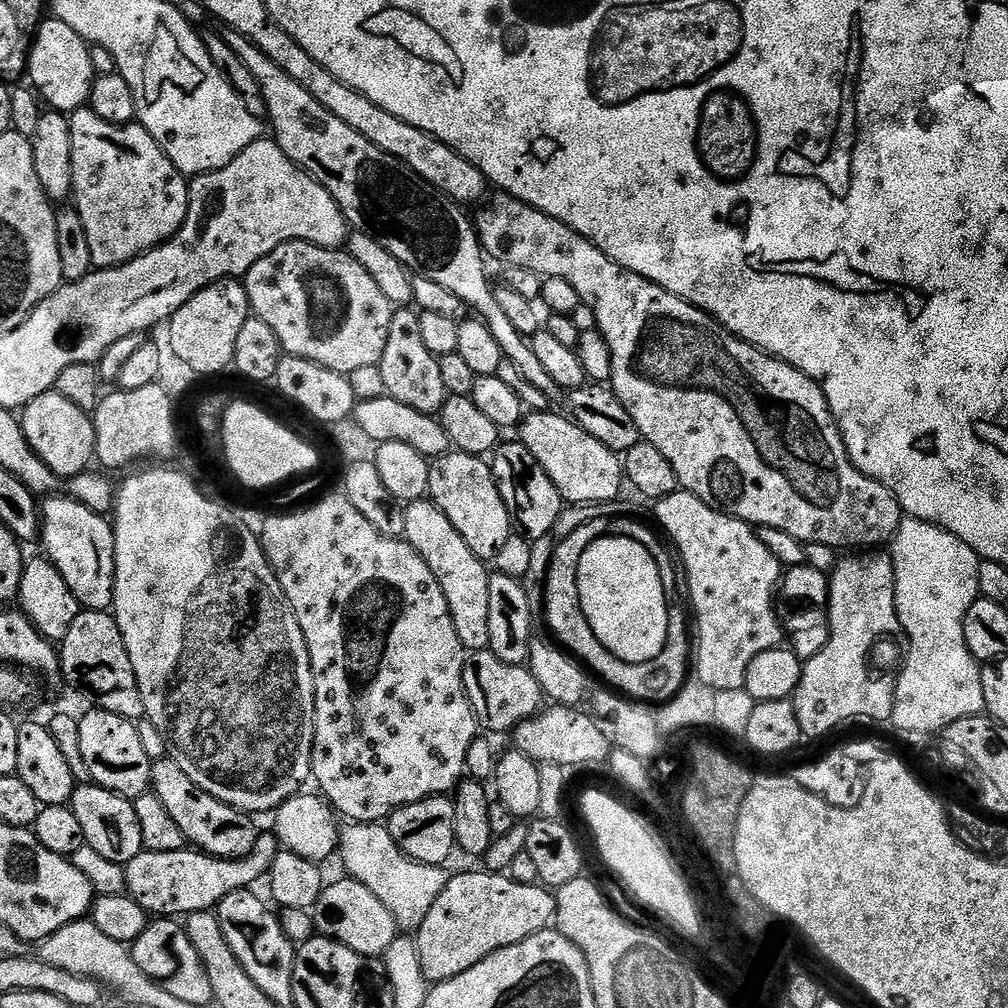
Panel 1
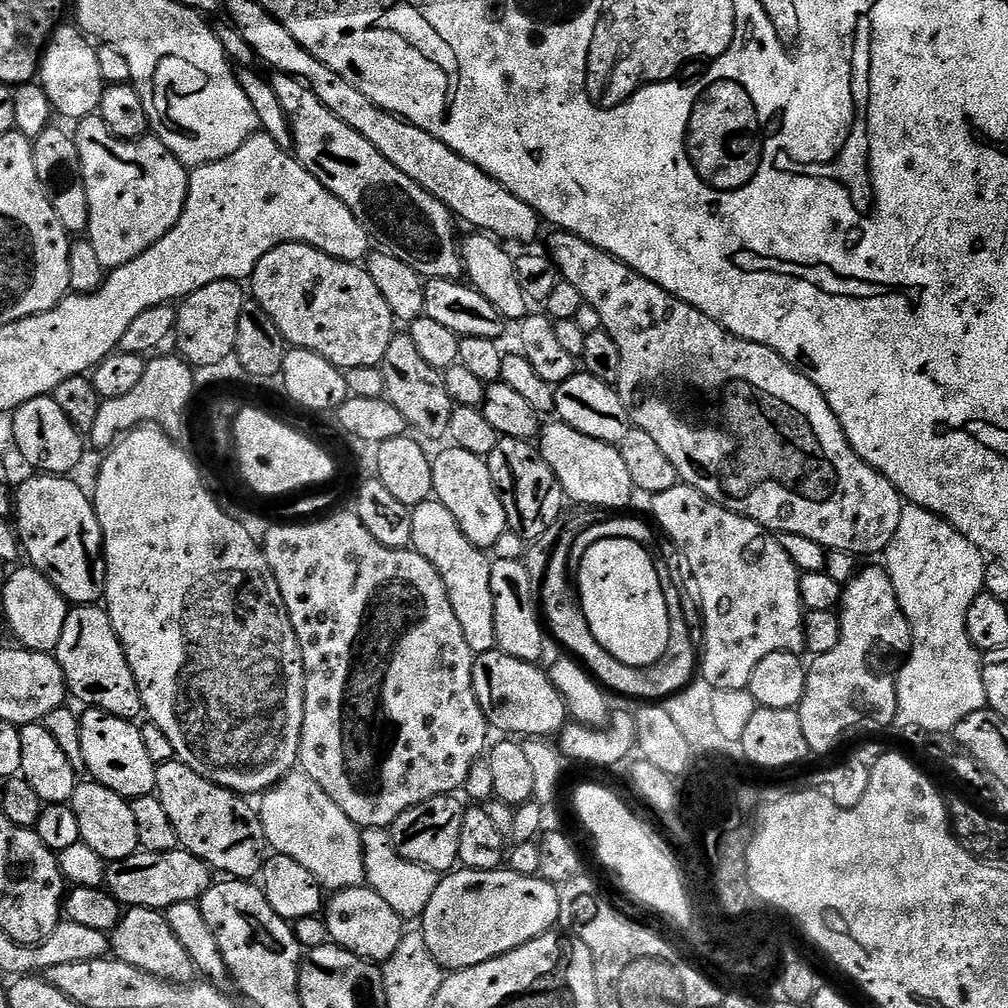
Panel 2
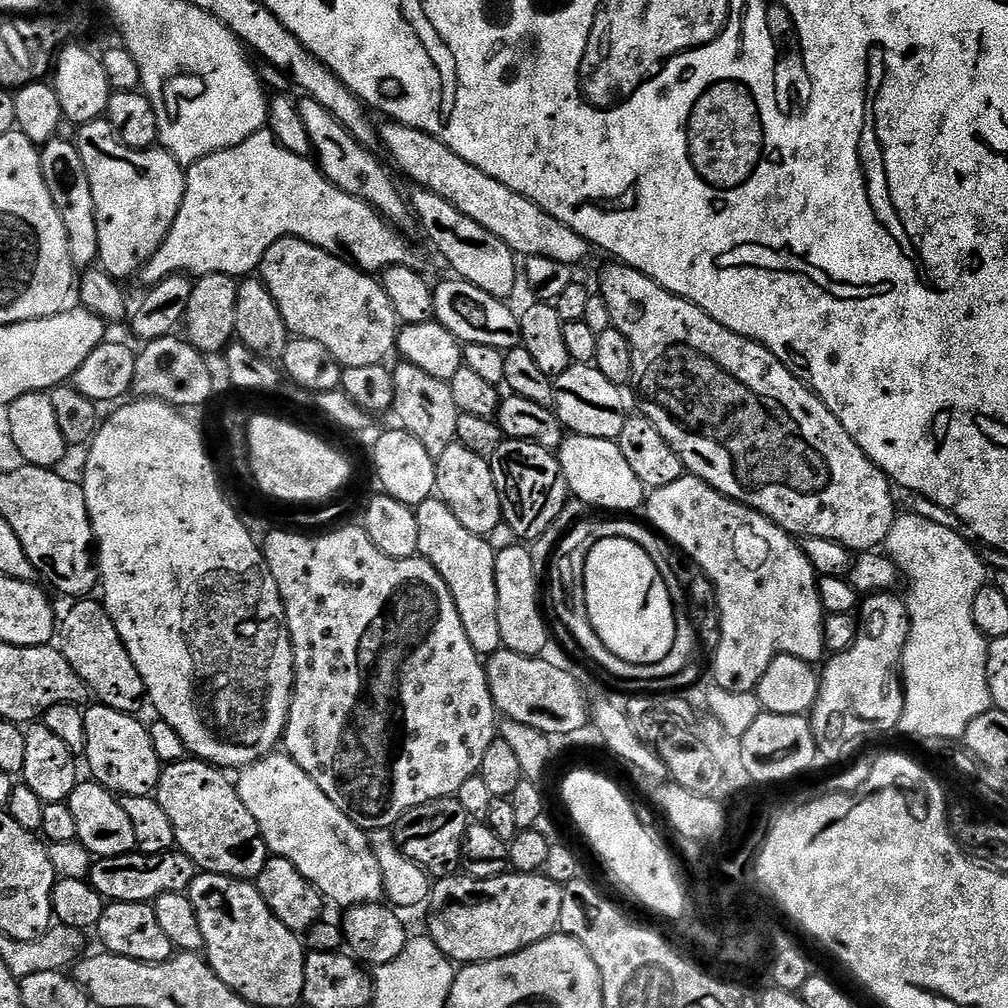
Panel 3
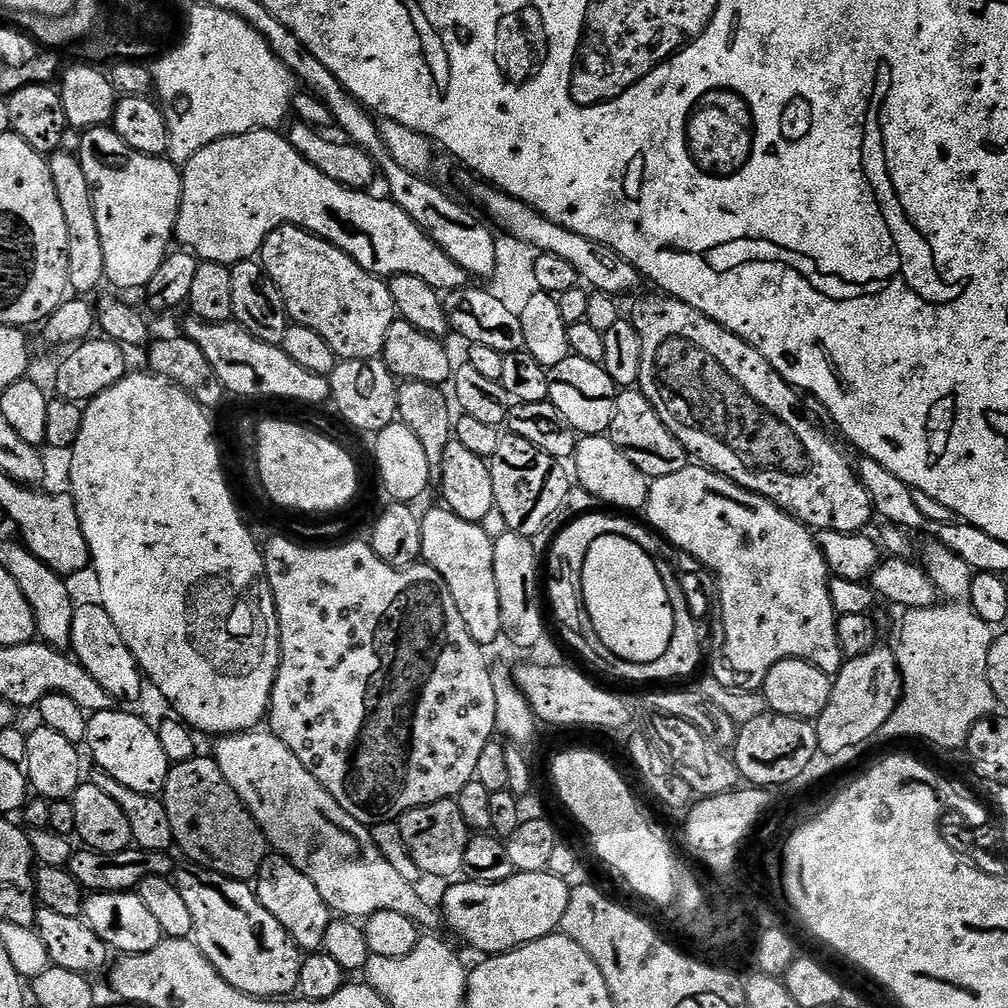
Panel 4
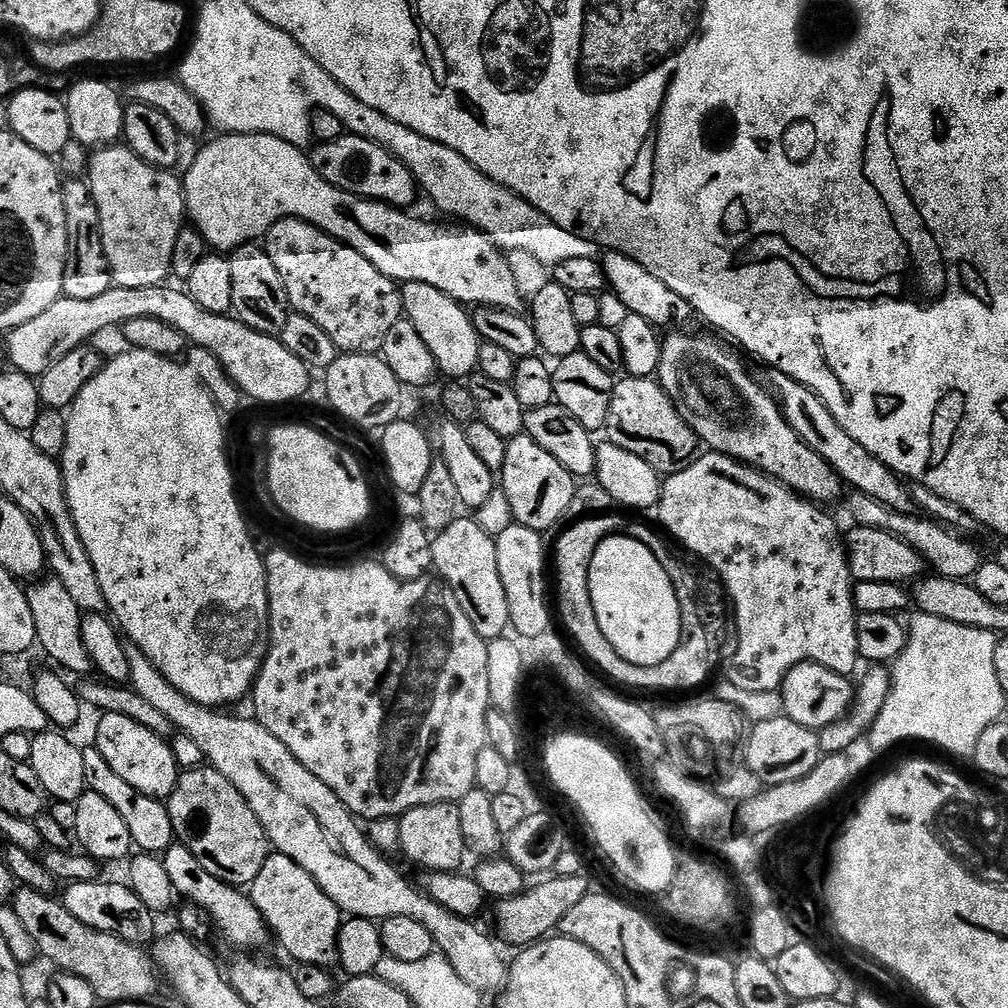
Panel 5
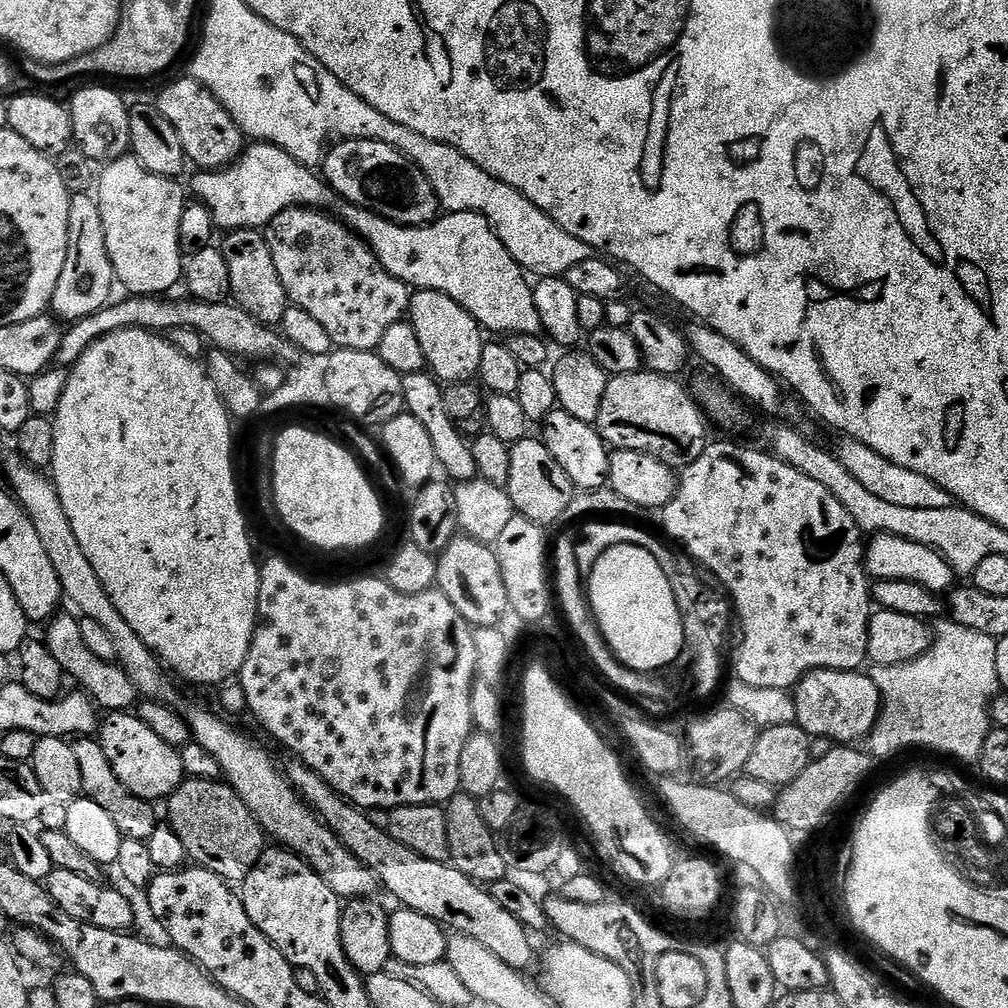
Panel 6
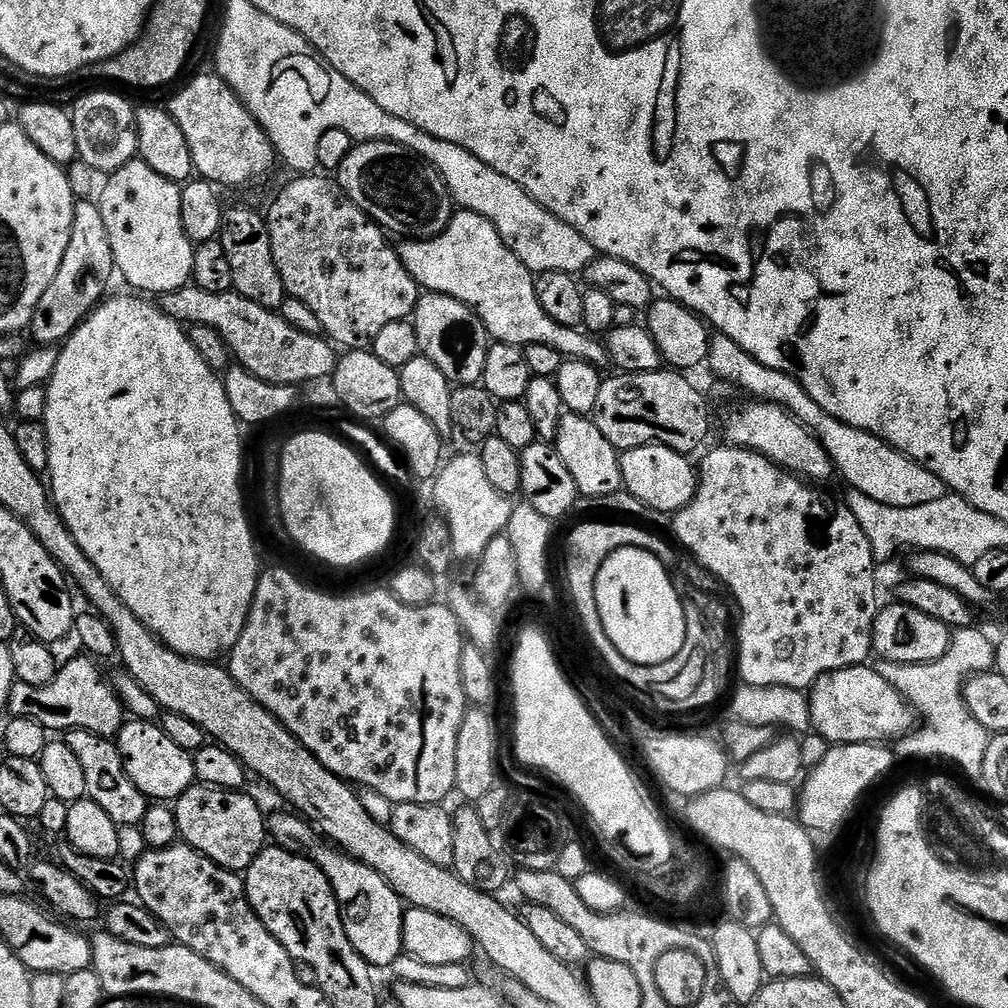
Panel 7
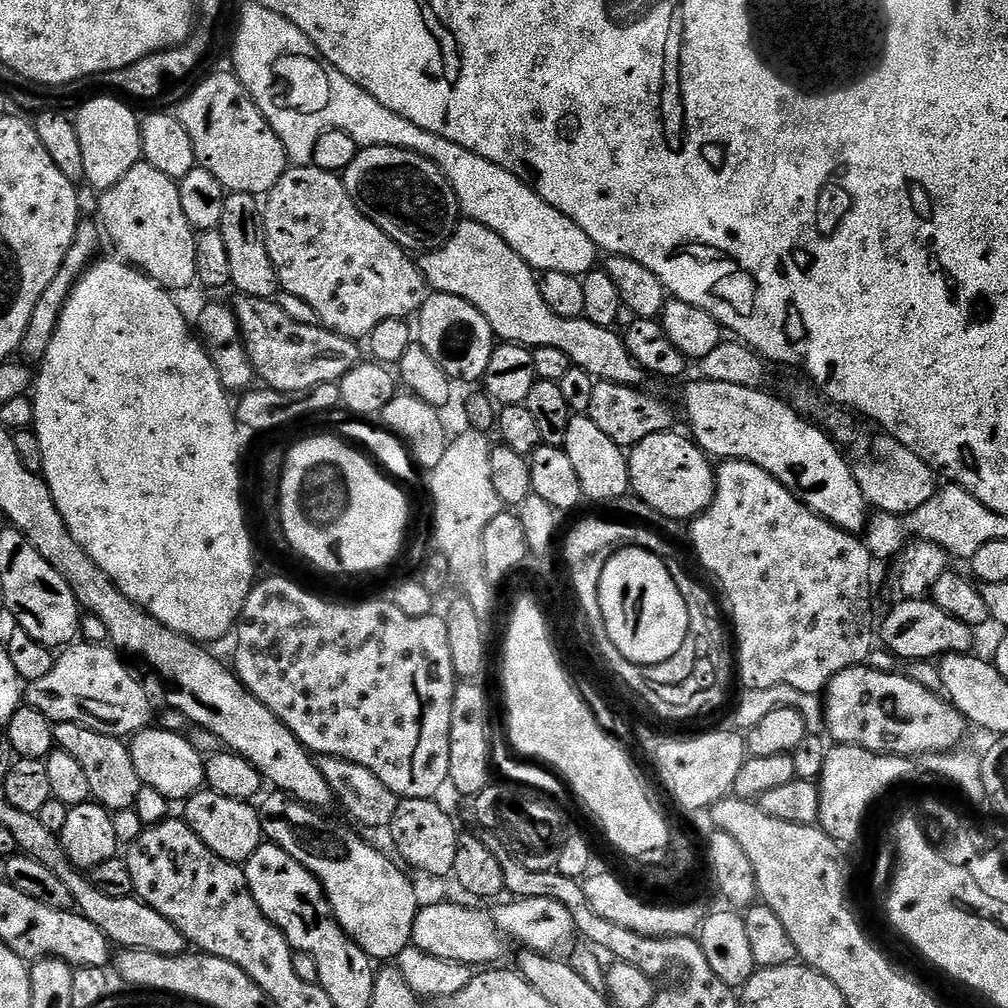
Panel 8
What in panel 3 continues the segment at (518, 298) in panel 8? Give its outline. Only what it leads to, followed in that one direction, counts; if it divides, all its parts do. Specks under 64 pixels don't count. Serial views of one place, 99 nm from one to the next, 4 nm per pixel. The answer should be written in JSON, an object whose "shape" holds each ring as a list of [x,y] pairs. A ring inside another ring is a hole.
{"shape":[[[261,130],[238,146],[210,154],[197,164],[187,165],[178,218],[174,218],[174,226],[170,226],[162,246],[158,246],[154,255],[144,263],[142,277],[148,286],[173,274],[187,274],[193,278],[226,274],[244,278],[259,269],[260,260],[271,244],[287,236],[304,240],[332,256],[339,256],[369,274],[379,274],[399,264],[408,268],[416,268],[418,264],[415,250],[404,241],[407,239],[398,234],[396,228],[368,201],[346,194],[330,183],[309,157],[290,154],[290,150],[273,138],[271,131]]]}

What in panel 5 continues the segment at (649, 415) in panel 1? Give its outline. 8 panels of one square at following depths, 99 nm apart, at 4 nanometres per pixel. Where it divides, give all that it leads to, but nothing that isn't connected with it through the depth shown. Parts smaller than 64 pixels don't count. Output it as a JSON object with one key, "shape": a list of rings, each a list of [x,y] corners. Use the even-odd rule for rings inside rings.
{"shape":[[[672,330],[663,337],[655,379],[694,430],[697,441],[705,449],[733,456],[735,460],[765,472],[773,480],[799,492],[805,500],[838,499],[842,489],[840,476],[822,457],[814,454],[794,430],[790,430],[772,393],[755,375],[751,376],[747,366],[740,361],[741,353],[731,352],[727,348],[729,345],[715,335],[695,336],[694,333],[692,330]]]}

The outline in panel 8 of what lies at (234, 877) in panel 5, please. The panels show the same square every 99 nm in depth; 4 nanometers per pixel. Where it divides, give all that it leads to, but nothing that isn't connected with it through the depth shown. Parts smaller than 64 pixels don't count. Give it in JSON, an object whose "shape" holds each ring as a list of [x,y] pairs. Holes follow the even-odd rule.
{"shape":[[[201,790],[189,796],[183,805],[183,819],[188,821],[190,830],[218,854],[218,858],[232,864],[243,865],[265,843],[266,837],[260,825],[260,813],[249,801],[222,798],[222,794],[211,790]]]}

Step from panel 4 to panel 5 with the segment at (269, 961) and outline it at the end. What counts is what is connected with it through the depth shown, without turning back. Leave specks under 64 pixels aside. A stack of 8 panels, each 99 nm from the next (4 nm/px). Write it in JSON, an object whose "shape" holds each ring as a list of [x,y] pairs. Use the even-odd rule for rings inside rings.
{"shape":[[[173,842],[167,852],[163,853],[162,859],[177,897],[185,896],[189,905],[201,909],[211,927],[213,924],[224,935],[225,942],[236,948],[232,950],[260,950],[256,948],[266,947],[268,940],[270,944],[268,924],[254,906],[251,895],[214,878],[214,874],[206,874],[206,870],[202,870],[202,862],[198,862],[198,858],[194,858],[194,854],[190,854],[184,844]]]}

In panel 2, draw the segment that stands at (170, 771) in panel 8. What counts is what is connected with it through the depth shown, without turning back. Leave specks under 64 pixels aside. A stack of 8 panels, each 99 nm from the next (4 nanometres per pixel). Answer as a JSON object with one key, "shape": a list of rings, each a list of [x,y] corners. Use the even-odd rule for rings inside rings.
{"shape":[[[88,708],[85,713],[80,716],[80,733],[84,768],[92,775],[89,777],[125,798],[153,795],[156,790],[156,763],[146,750],[146,742],[142,742],[139,727],[131,720],[99,712],[97,708]]]}

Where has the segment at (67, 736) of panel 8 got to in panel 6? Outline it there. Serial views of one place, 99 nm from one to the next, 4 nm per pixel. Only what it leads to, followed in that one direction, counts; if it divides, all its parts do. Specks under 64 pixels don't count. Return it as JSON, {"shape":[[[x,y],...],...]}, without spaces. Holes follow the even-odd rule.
{"shape":[[[91,735],[79,737],[72,744],[72,749],[78,757],[78,766],[82,769],[82,793],[87,800],[94,802],[97,806],[102,806],[102,810],[110,814],[114,826],[118,826],[125,840],[148,841],[158,823],[156,812],[152,809],[155,807],[149,801],[138,798],[138,794],[126,790],[126,786],[122,786],[122,778],[114,774],[114,766],[110,766],[110,762],[106,759],[106,750],[102,750],[99,739]]]}

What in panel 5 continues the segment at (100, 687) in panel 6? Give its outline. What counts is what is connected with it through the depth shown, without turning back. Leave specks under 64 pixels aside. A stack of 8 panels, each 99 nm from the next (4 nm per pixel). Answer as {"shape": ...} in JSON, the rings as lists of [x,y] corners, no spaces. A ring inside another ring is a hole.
{"shape":[[[37,579],[33,583],[37,584],[27,589],[30,611],[34,613],[34,630],[39,651],[44,651],[57,664],[53,665],[65,673],[77,672],[80,676],[86,675],[87,672],[91,673],[93,671],[92,659],[86,650],[86,642],[82,642],[84,616],[78,602],[74,602],[73,596],[67,592],[66,586],[62,586],[60,580],[44,579]]]}

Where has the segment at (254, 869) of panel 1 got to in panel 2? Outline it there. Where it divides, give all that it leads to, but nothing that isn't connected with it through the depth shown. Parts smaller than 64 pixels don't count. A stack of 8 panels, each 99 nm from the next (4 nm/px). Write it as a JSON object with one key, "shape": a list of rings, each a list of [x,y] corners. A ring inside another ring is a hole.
{"shape":[[[137,850],[132,856],[113,860],[105,867],[106,890],[122,906],[167,910],[178,902],[196,902],[214,882],[208,865],[197,856],[183,850],[146,852]]]}

